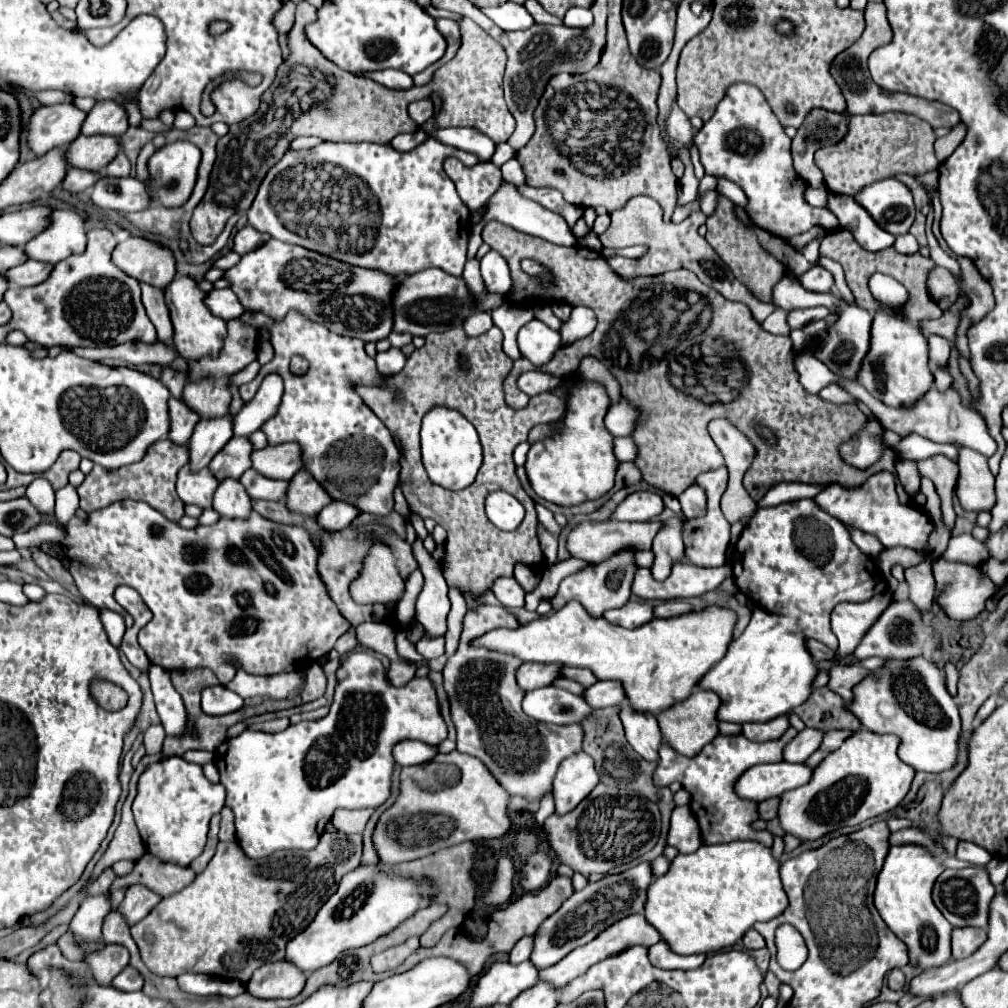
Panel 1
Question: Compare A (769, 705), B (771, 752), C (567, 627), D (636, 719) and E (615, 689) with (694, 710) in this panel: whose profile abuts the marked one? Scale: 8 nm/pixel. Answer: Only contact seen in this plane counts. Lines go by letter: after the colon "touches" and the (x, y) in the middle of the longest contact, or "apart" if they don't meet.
A: touches (719, 698)
B: touches (687, 755)
C: touches (677, 702)
D: touches (659, 727)
E: apart

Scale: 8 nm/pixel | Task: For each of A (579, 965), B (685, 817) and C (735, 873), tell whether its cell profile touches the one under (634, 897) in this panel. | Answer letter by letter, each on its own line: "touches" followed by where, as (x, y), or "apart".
A: touches (589, 941)
B: apart
C: touches (646, 895)

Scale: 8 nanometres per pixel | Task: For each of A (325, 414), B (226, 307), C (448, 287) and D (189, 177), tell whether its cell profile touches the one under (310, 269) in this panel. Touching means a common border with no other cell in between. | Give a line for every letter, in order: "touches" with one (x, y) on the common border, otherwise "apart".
A: touches (321, 323)
B: touches (238, 298)
C: touches (391, 303)
D: apart

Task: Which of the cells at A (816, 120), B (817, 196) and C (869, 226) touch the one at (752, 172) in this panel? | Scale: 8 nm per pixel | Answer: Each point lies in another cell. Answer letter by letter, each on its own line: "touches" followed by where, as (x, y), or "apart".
A: touches (793, 164)
B: touches (808, 202)
C: touches (834, 215)

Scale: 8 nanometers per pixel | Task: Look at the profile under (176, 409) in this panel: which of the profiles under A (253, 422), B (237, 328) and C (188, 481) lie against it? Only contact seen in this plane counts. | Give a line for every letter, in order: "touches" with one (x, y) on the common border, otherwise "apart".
A: apart
B: touches (190, 408)
C: apart

